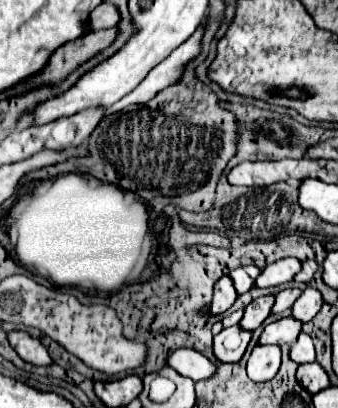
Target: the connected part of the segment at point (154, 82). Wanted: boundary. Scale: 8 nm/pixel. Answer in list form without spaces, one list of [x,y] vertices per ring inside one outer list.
[[[203,22],[201,28],[199,28],[189,40],[185,40],[177,50],[173,50],[167,60],[163,60],[161,64],[157,64],[157,66],[147,74],[147,78],[145,78],[133,92],[129,92],[129,94],[123,96],[119,102],[115,102],[113,106],[109,106],[109,108],[107,108],[107,116],[121,112],[121,110],[127,108],[129,104],[145,106],[145,104],[147,104],[149,100],[153,100],[161,90],[165,90],[165,88],[169,88],[169,86],[181,82],[183,72],[185,72],[185,66],[201,54],[201,38],[203,38],[203,34],[205,34],[205,28],[207,28],[207,22]]]

